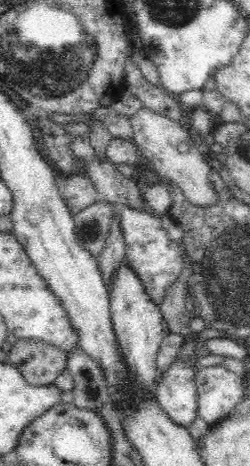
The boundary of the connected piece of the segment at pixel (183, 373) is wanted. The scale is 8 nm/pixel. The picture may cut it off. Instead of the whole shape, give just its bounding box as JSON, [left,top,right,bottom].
[156,352,226,429]

